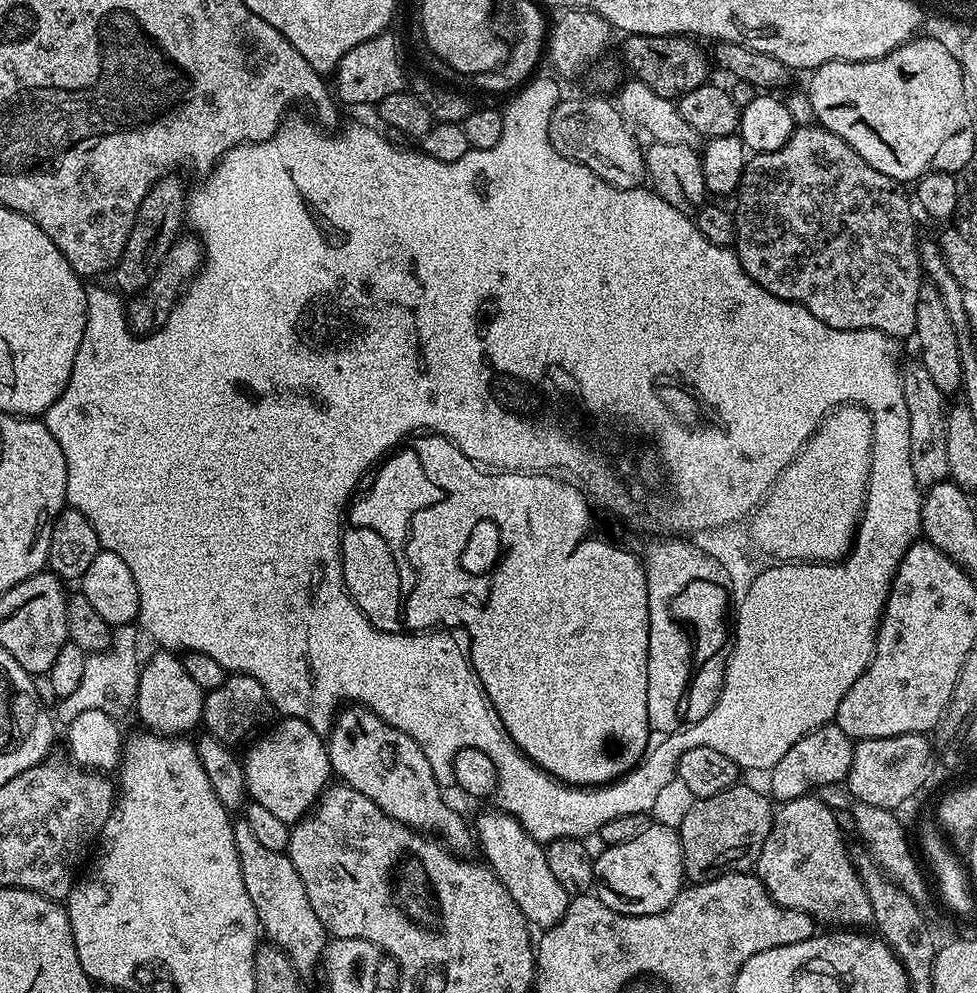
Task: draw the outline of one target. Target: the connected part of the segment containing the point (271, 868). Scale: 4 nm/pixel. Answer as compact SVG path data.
M237 819L232 829L238 862L242 866L242 882L246 882L246 894L250 894L250 902L254 902L263 935L283 950L297 973L305 974L316 968L321 963L326 933L318 914L314 914L314 906L310 906L310 898L306 898L306 886L302 886L302 878L298 878L294 862L290 862L285 853L266 850L266 846L259 844L248 820Z

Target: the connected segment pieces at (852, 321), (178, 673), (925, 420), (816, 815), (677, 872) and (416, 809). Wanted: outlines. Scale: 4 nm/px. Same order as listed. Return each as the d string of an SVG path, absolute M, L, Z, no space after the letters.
M819 126L811 128L793 127L786 146L773 152L757 152L747 157L740 186L734 193L736 208L736 242L734 251L740 260L742 270L762 290L774 294L779 300L792 300L801 304L814 318L826 322L826 326L838 330L878 330L882 334L899 338L911 337L916 330L916 307L918 306L918 290L922 283L920 266L920 249L916 238L916 220L912 217L914 204L911 199L904 197L904 192L897 181L891 180L886 174L874 170L853 148L838 134Z
M156 650L156 653L153 654L152 657L149 658L148 661L143 661L142 667L140 668L140 681L138 682L138 686L136 687L136 702L134 705L134 712L137 712L140 715L140 720L144 723L143 727L147 729L147 731L153 734L159 734L164 738L180 738L185 734L188 734L188 731L191 730L192 727L199 725L201 721L204 719L204 697L206 693L202 691L202 689L198 686L198 682L194 682L190 678L190 674L186 674L186 668L184 666L183 659L175 651L172 650Z
M919 362L904 364L900 370L902 398L910 426L910 442L906 449L906 467L914 470L914 478L921 489L927 490L938 482L949 479L946 462L946 400L945 393L934 386L926 366Z
M819 795L785 800L775 809L772 829L762 846L762 854L758 854L754 874L764 883L765 890L774 902L778 902L778 906L798 910L821 925L833 924L831 927L836 930L856 930L864 926L860 924L871 925L870 898L856 867L852 865L850 850L844 846L844 840L846 836L838 826L835 811L825 805Z
M649 823L644 833L638 838L630 838L630 842L610 844L603 849L604 853L593 859L594 894L610 910L621 912L624 916L649 916L666 910L674 902L676 895L686 884L684 863L682 862L682 846L680 834L675 827L667 828L664 824Z
M352 704L337 711L326 743L333 773L343 783L366 794L378 810L402 822L407 828L439 838L457 854L467 853L464 851L473 847L474 832L469 821L467 824L444 801L440 793L441 781L434 778L432 764L426 759L426 754L422 754L423 747L418 746L410 734L402 734L402 730L390 726L390 722L378 718L378 714L363 708L361 704Z

